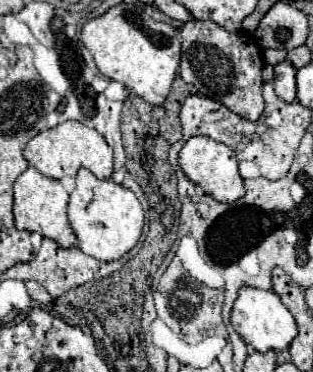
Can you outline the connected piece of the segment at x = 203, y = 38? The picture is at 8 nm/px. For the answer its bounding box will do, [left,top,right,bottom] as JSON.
[180,21,264,123]

